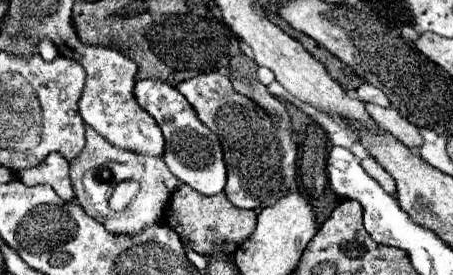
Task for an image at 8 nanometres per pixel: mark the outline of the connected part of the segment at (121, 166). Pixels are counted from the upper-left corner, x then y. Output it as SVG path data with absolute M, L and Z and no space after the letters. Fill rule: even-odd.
M87 126L87 132L85 132L85 140L87 142L85 142L83 152L69 162L75 198L83 206L83 210L89 216L93 216L97 222L107 226L107 230L113 232L113 234L125 234L125 236L139 234L147 226L157 224L163 216L163 210L165 210L173 190L177 188L177 182L179 182L167 170L163 158L151 158L151 156L141 156L141 154L135 154L135 152L119 150L117 146L111 146L105 138L95 134L95 130L91 130L89 126ZM123 180L137 180L139 186L141 186L139 194L127 206L127 210L111 212L109 198L111 198L117 182L123 182Z

